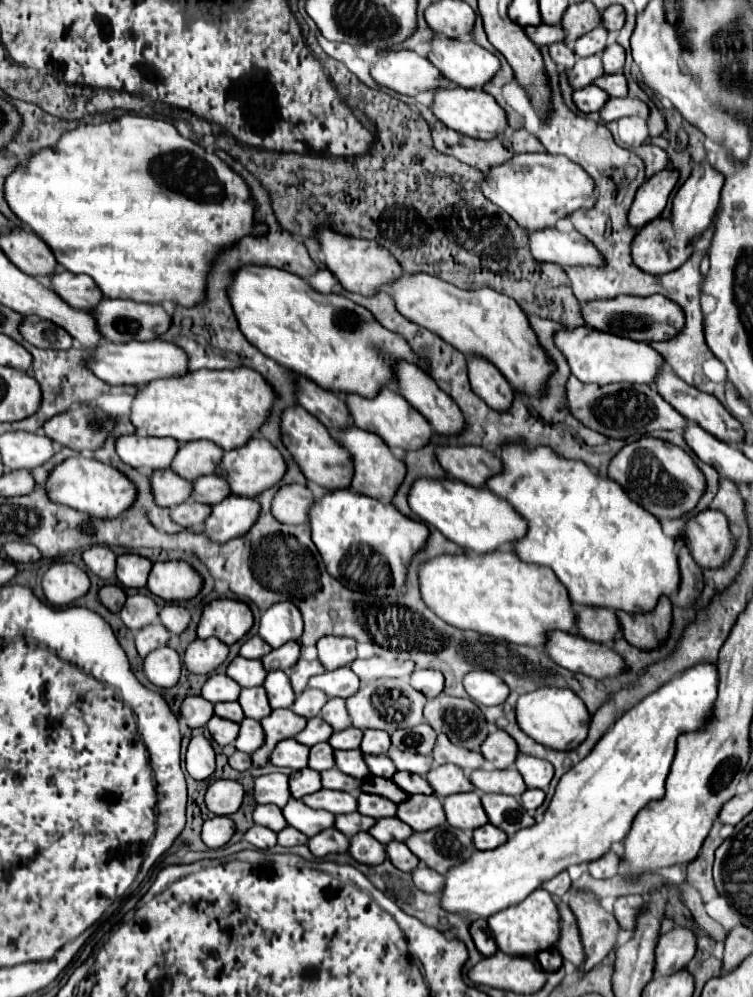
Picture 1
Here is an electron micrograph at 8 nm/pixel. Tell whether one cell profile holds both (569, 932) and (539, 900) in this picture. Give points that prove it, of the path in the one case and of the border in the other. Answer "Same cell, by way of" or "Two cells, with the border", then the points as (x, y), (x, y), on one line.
Two cells, with the border (556, 949), (556, 945), (558, 939), (560, 938), (561, 931), (558, 902)

